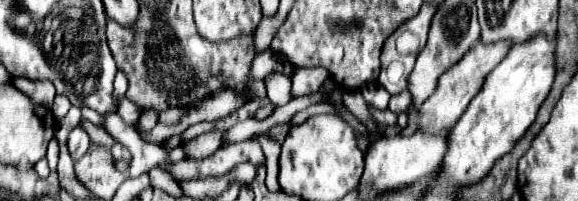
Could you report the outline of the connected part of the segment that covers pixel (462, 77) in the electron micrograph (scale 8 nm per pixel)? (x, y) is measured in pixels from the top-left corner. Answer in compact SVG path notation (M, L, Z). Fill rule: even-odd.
M477 42L451 70L447 70L439 78L435 92L421 104L419 130L425 134L443 134L443 130L453 128L457 118L461 118L461 114L465 112L465 106L481 90L485 76L507 56L507 52L509 52L509 42L493 42L493 44Z

